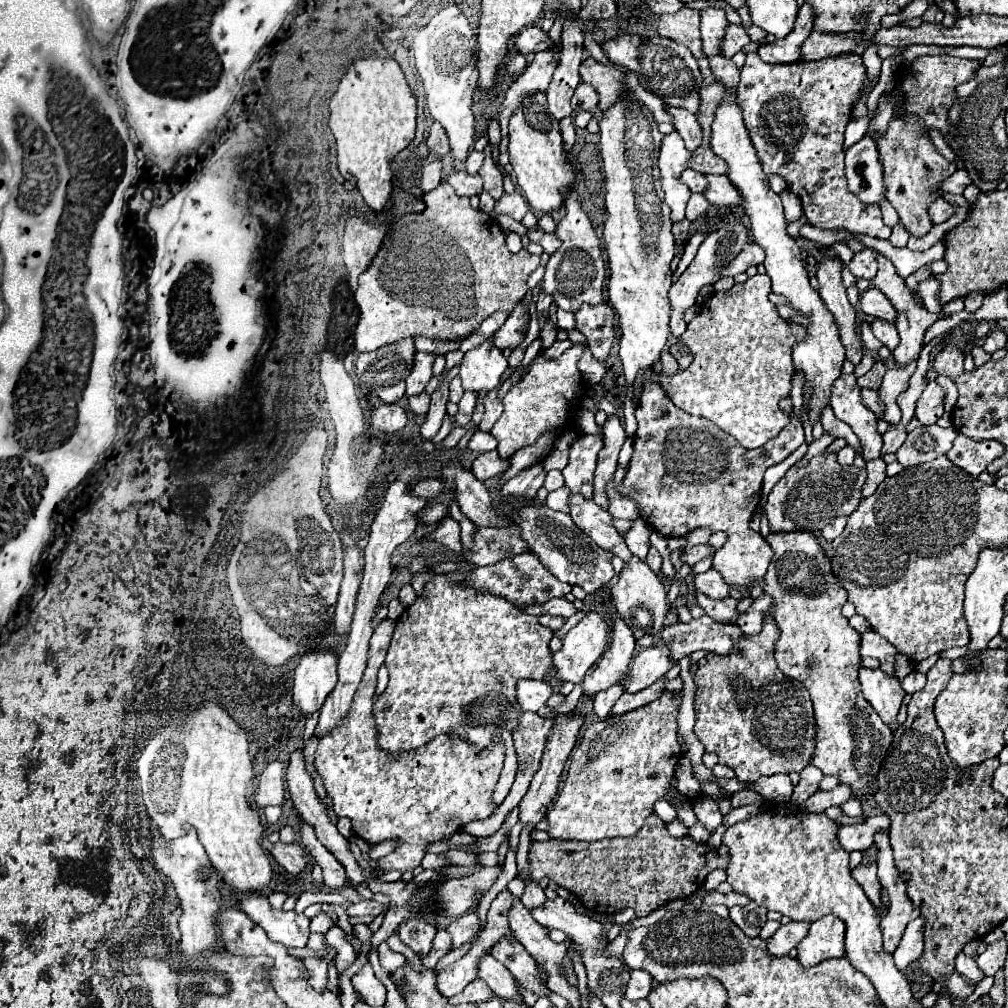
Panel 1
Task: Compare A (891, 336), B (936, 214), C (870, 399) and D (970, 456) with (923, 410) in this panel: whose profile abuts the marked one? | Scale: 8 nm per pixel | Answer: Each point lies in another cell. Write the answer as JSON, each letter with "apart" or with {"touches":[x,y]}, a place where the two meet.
{"A":"apart","B":"apart","C":"apart","D":"apart"}

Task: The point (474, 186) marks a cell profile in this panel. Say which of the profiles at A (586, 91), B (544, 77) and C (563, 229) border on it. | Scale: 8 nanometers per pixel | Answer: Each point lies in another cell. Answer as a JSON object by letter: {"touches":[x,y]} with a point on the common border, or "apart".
{"A":"apart","B":"apart","C":"apart"}

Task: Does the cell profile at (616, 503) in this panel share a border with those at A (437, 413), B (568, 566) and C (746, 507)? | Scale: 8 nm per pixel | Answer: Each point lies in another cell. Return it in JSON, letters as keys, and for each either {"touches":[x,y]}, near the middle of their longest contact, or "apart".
{"A":"apart","B":"apart","C":{"touches":[632,498]}}

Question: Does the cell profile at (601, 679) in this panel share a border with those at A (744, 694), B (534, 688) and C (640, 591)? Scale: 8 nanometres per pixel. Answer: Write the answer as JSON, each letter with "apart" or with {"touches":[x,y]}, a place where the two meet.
{"A":"apart","B":"apart","C":{"touches":[623,620]}}

